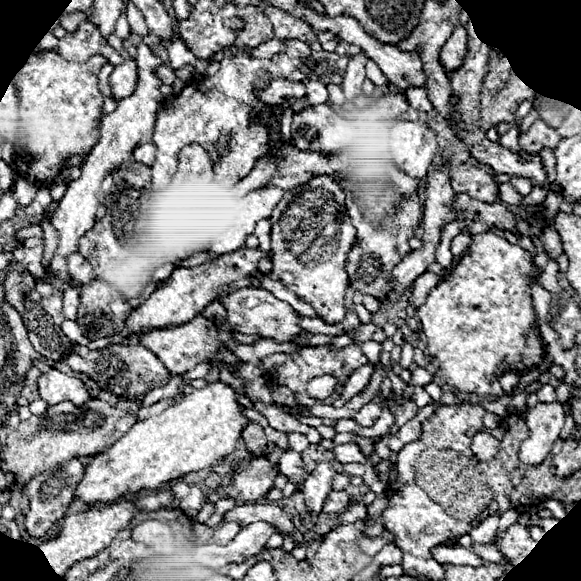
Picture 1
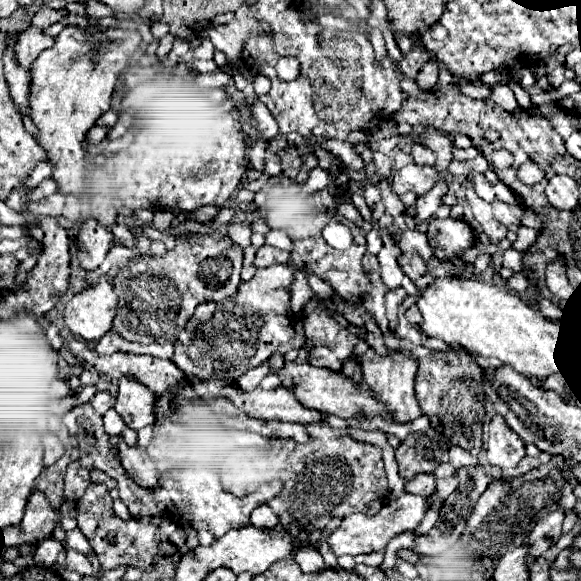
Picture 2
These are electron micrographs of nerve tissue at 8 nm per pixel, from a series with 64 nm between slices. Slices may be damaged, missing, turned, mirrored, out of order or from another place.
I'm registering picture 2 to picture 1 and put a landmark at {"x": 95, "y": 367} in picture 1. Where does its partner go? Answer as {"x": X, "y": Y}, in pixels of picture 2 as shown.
{"x": 465, "y": 424}

